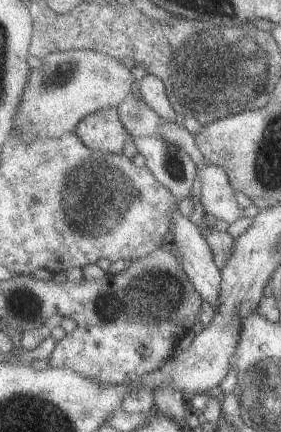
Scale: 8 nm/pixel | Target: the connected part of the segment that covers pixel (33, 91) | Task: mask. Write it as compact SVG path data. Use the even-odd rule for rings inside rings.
M95 50L57 51L45 57L45 65L41 71L35 71L31 75L31 85L27 85L27 99L23 99L23 111L19 111L19 123L17 129L23 129L29 137L41 135L41 137L60 138L65 133L73 133L77 126L95 111L103 108L114 108L123 103L132 92L136 91L137 80L120 59Z

